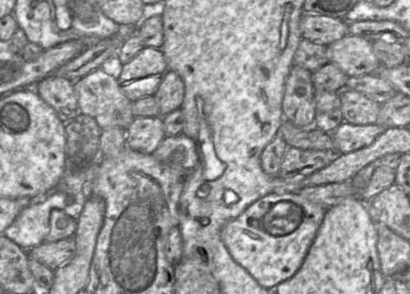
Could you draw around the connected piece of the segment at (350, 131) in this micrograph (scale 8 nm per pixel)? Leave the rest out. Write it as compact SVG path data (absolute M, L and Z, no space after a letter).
M343 122L333 133L334 150L338 154L348 154L370 146L386 128L372 125L352 125Z

